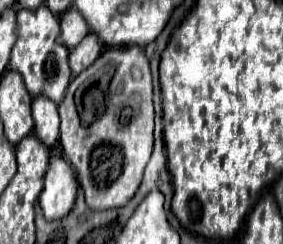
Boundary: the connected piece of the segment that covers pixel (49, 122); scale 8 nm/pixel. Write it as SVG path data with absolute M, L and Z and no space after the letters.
M39 94L39 98L33 98L33 120L35 120L35 128L33 134L47 146L51 148L57 138L59 138L59 116L57 116L57 104L51 102L49 98L43 98L43 94Z

